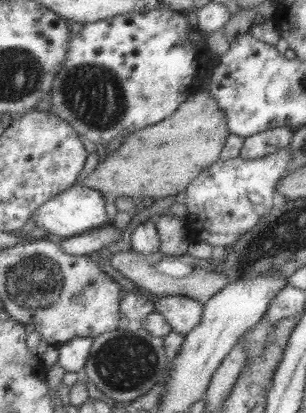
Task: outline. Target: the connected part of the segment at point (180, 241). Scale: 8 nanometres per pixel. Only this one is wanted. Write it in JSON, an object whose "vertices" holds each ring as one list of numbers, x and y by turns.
{"vertices":[[161,214,155,224,160,238,159,252,161,255,179,256,187,252,189,238,184,228,184,220]]}

